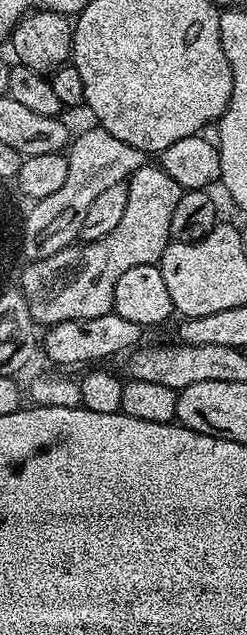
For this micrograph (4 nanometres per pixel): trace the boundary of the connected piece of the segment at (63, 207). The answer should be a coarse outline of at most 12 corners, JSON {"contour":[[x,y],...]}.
{"contour":[[99,125],[67,148],[64,186],[25,214],[27,260],[73,244],[93,200],[149,164]]}

